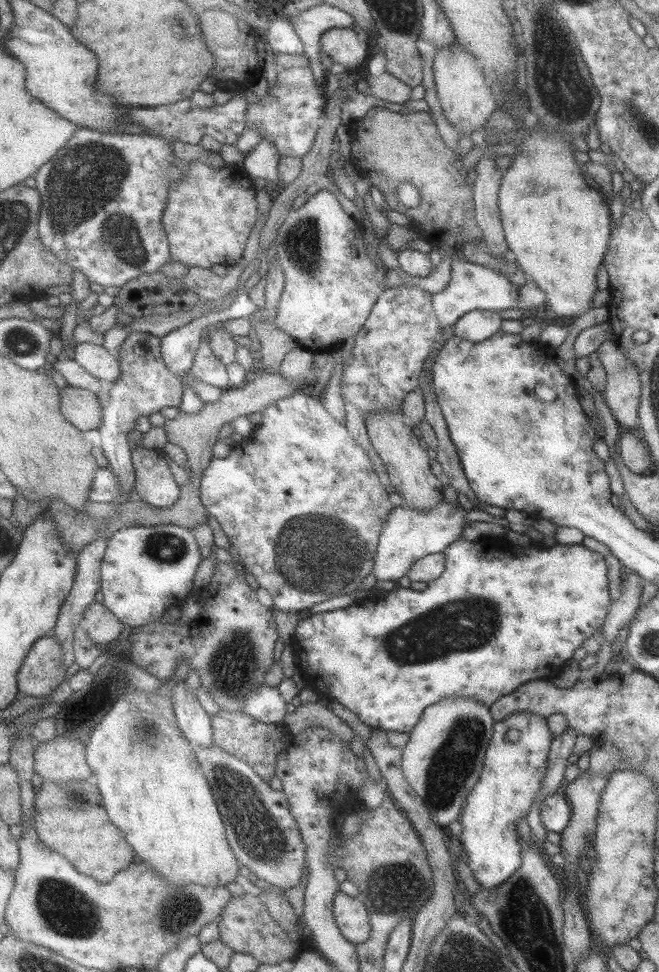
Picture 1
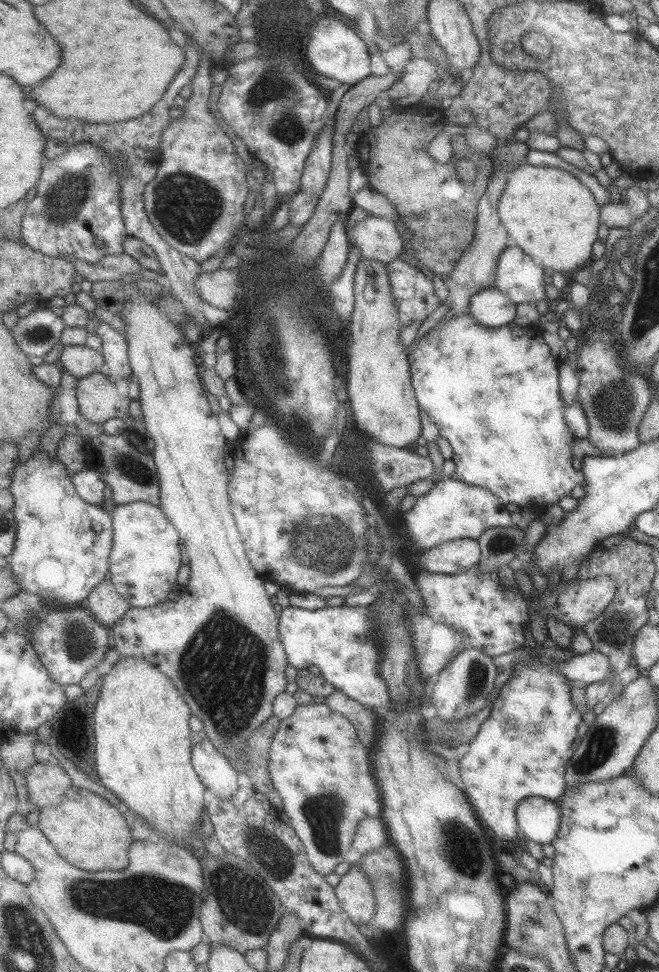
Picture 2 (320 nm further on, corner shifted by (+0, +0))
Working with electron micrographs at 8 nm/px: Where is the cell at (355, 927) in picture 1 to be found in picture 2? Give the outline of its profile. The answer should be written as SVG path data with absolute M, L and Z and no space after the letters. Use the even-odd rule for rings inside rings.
M357 862L349 865L349 870L341 876L339 884L333 888L338 906L356 925L370 924L375 914L375 899L369 880Z

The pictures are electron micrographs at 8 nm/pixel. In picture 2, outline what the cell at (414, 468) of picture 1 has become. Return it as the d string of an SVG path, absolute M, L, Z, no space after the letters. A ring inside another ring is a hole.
M357 261L353 275L353 310L347 322L351 344L345 375L349 418L361 434L381 444L402 448L421 434L418 408L406 352L399 342L399 320L386 263Z

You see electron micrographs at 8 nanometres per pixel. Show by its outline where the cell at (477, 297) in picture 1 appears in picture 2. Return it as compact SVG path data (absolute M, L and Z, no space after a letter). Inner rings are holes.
M509 243L499 254L496 266L496 281L492 284L503 291L515 304L520 302L537 303L547 300L543 286L543 267L527 256L517 245Z

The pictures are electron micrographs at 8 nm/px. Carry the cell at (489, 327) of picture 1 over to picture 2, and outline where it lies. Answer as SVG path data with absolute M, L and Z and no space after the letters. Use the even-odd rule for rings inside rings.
M483 287L469 297L468 313L477 324L499 328L513 321L516 304L497 287Z

